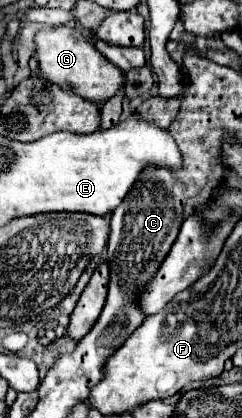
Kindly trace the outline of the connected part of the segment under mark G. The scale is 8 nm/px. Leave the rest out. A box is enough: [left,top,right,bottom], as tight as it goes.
[34,28,122,102]

